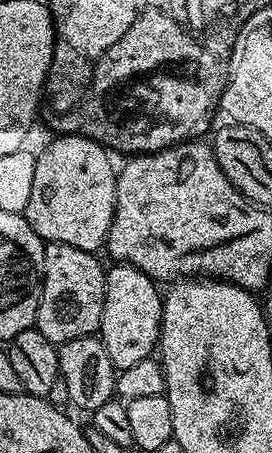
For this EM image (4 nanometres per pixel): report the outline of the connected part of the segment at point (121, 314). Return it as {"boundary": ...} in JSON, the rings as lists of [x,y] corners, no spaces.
{"boundary":[[[122,263],[112,266],[112,269],[110,266],[106,270],[107,290],[97,333],[105,351],[109,351],[109,359],[115,364],[116,370],[120,370],[141,363],[141,359],[156,352],[163,326],[163,297],[157,282],[137,267]]]}

